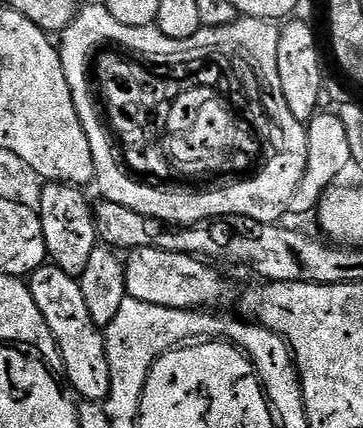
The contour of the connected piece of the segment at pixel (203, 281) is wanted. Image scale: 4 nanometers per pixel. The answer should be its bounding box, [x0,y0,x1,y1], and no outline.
[125,248,227,310]

